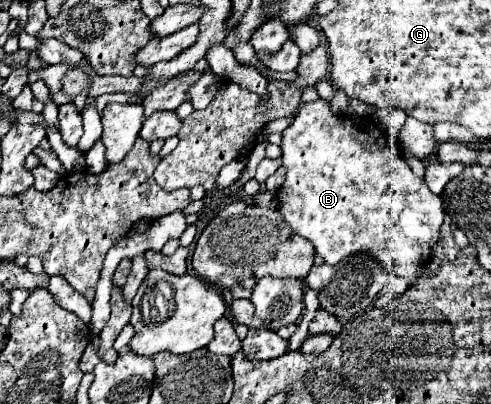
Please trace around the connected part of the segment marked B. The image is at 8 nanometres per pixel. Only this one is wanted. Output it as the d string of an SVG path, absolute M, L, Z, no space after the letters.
M318 98L316 102L300 104L292 124L282 132L282 138L288 138L282 144L286 180L278 190L278 210L290 228L308 238L326 264L338 264L344 256L354 252L370 252L390 274L406 278L408 284L416 284L416 280L426 274L420 264L428 262L432 246L440 236L440 224L444 218L442 200L412 172L404 156L388 144L386 134L368 120L334 116L328 102Z

